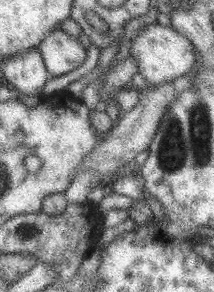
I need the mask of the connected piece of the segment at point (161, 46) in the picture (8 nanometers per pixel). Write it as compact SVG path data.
M158 22L148 24L140 29L134 41L131 43L131 55L138 60L140 75L146 79L149 85L160 85L174 79L184 77L190 73L198 61L196 46L190 38L178 33L172 26L160 25Z

